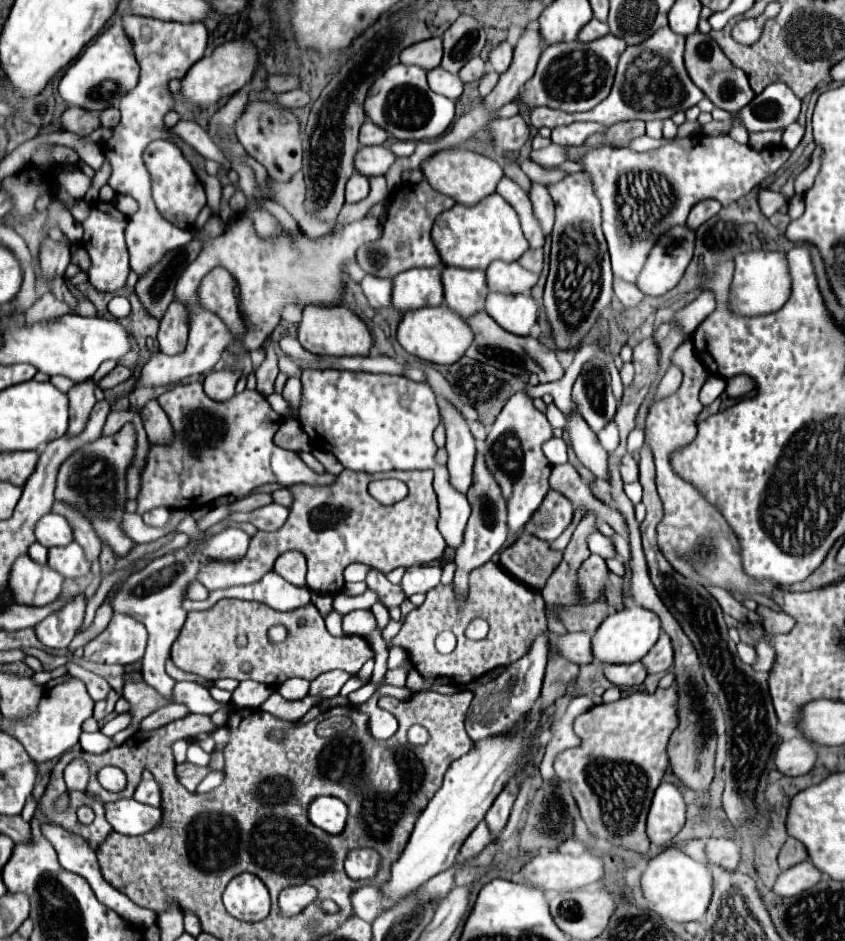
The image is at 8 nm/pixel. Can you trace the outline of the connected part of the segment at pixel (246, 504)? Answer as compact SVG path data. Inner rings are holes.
M251 493L251 495L231 503L231 513L235 513L235 511L253 511L253 509L269 505L269 503L273 503L273 497L269 493Z

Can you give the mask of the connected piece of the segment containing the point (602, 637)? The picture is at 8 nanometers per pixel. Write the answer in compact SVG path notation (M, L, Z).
M625 607L609 615L591 639L591 651L601 663L635 663L641 661L649 649L657 643L661 633L661 623L655 613L643 607Z

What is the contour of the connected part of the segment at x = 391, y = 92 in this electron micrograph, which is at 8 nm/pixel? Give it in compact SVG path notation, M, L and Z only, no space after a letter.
M393 65L371 87L365 99L365 115L395 139L401 141L427 141L437 139L447 131L455 115L455 103L437 95L427 85L427 71L421 67Z

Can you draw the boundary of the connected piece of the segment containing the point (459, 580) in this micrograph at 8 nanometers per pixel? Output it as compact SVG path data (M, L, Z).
M477 453L475 467L473 467L473 483L467 491L467 499L473 507L473 513L467 523L465 541L455 553L455 577L453 577L453 591L457 597L465 597L469 591L469 571L485 565L491 557L503 547L507 539L507 503L499 491L495 479L491 479L491 471L487 471L483 453Z

